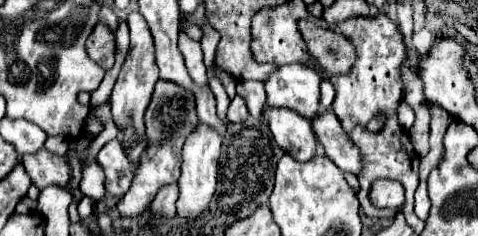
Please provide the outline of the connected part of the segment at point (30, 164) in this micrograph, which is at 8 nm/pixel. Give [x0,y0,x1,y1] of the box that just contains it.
[23,150,85,202]

